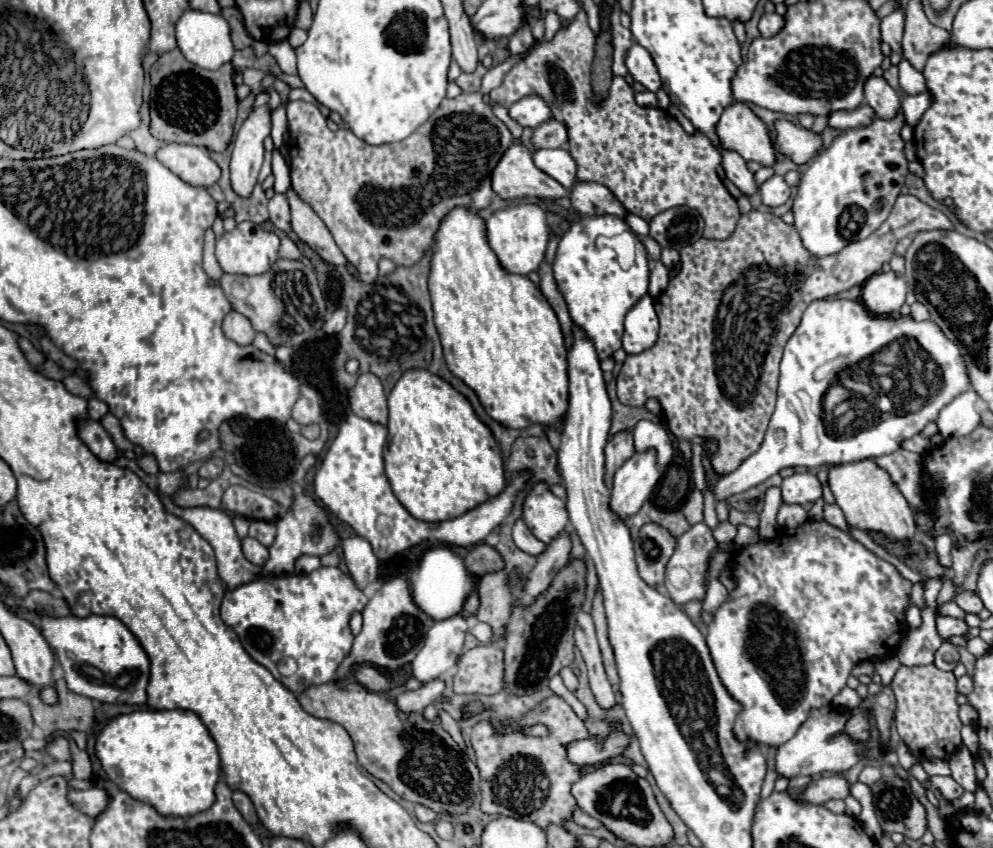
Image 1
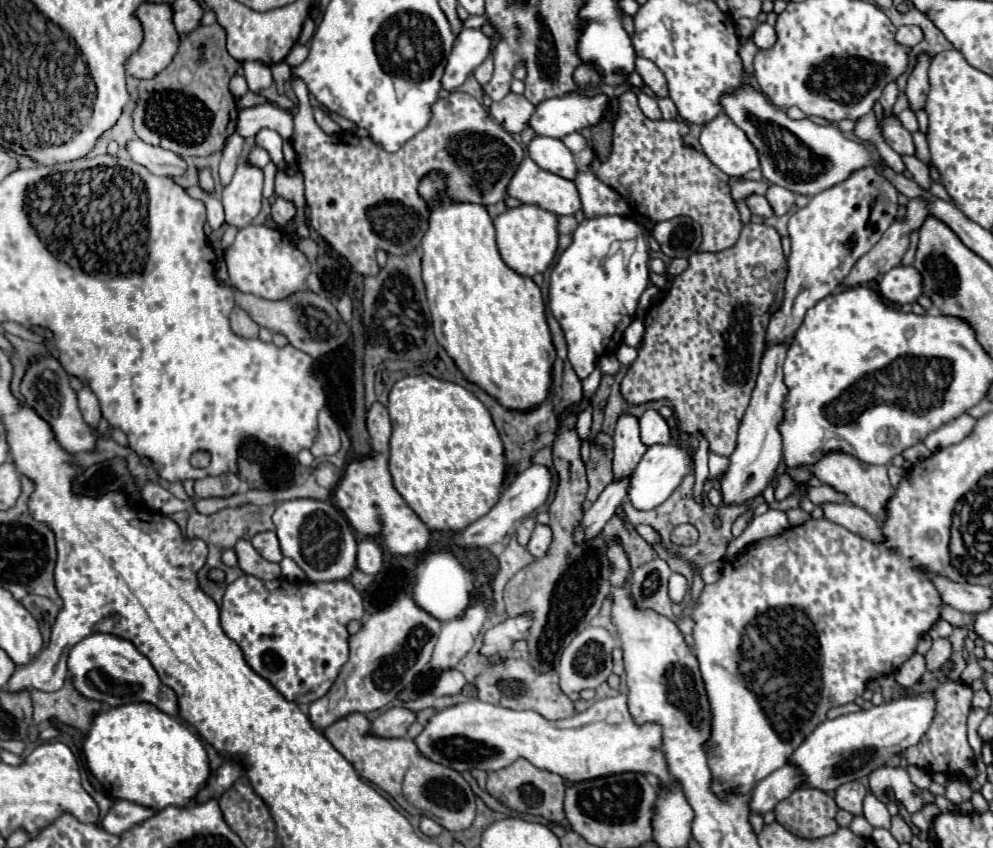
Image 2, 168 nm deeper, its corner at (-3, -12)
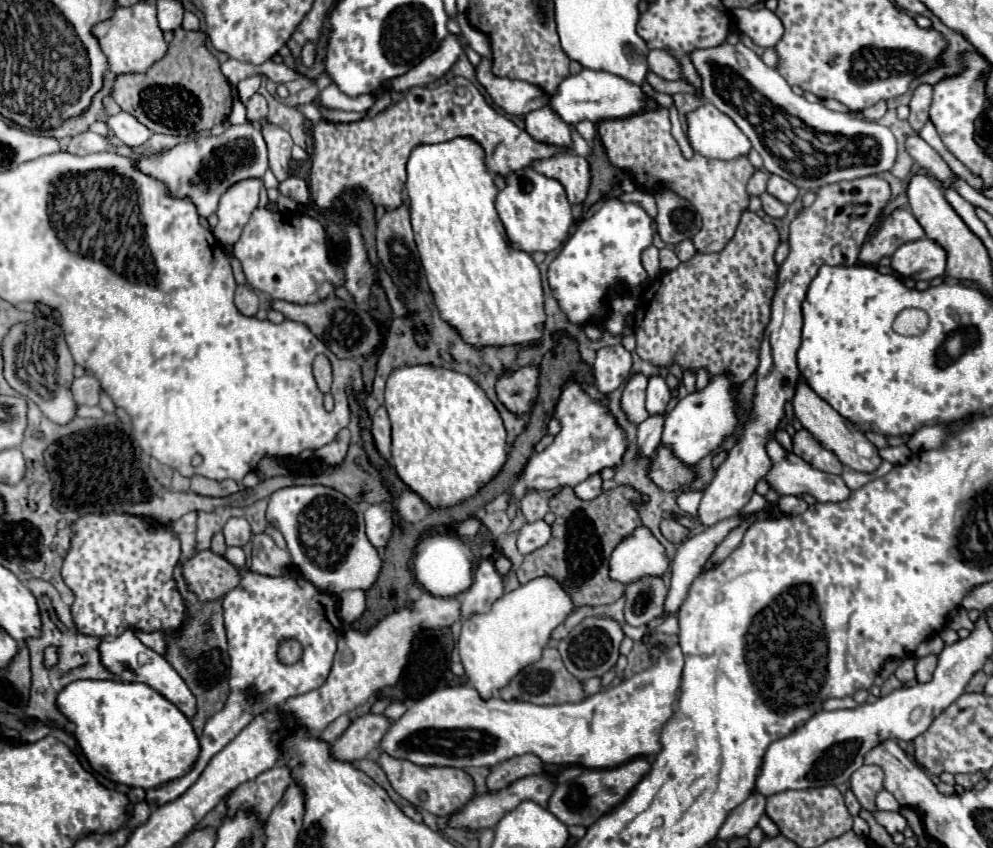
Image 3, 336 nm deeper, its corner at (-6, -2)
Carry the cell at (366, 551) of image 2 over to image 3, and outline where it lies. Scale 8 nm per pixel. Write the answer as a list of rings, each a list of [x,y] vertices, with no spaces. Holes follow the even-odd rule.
[[[380,504],[366,508],[366,534],[368,534],[368,540],[376,548],[382,548],[388,544],[392,536],[392,528],[394,528],[394,522],[392,522],[390,508],[380,506]]]

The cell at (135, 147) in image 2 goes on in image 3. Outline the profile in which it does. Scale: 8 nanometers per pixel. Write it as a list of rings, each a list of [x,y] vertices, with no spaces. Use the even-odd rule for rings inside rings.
[[[118,112],[118,114],[112,114],[108,116],[106,120],[108,128],[128,146],[136,148],[136,146],[142,146],[148,136],[150,136],[150,130],[146,126],[142,126],[132,114],[128,112]]]

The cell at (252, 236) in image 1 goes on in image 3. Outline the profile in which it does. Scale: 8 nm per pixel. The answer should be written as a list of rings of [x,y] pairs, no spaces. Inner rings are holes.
[[[256,208],[242,230],[240,240],[234,244],[234,256],[244,268],[246,282],[272,300],[316,304],[346,282],[342,268],[330,260],[324,226],[306,214],[280,214]]]

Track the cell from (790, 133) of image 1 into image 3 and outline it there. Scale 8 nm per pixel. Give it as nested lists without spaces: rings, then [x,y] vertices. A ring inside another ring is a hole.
[[[722,42],[714,48],[694,50],[690,52],[690,62],[702,80],[704,100],[712,102],[736,122],[752,142],[752,148],[762,156],[764,168],[770,174],[782,176],[798,188],[816,190],[826,184],[888,172],[894,166],[896,138],[890,128],[828,110],[820,102],[810,102],[794,94],[780,72],[768,68],[762,58],[742,42]],[[796,128],[814,132],[816,140],[810,142],[810,152],[800,150],[790,138]]]

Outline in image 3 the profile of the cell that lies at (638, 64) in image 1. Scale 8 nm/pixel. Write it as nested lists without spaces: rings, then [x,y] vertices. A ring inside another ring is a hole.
[[[650,50],[648,54],[648,66],[654,74],[658,74],[664,80],[680,80],[682,70],[678,58],[668,50]]]

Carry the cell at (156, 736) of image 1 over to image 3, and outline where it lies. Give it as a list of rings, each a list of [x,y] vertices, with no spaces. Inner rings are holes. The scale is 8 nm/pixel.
[[[74,680],[58,692],[56,708],[76,724],[74,736],[92,770],[118,784],[144,790],[162,786],[162,782],[186,774],[200,750],[190,720],[146,684]]]

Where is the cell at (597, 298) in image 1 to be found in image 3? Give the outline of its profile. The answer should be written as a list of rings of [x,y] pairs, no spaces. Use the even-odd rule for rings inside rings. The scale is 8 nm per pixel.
[[[606,200],[604,206],[588,220],[578,224],[578,230],[564,244],[556,260],[548,268],[550,288],[574,326],[584,326],[586,322],[600,324],[608,316],[606,296],[608,292],[620,292],[620,284],[638,286],[648,278],[642,268],[640,254],[652,244],[654,236],[654,220],[638,202],[620,202]]]

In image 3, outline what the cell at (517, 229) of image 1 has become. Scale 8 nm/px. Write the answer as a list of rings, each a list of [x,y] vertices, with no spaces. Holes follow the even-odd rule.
[[[530,166],[510,172],[504,180],[506,180],[506,186],[498,192],[496,210],[500,220],[506,226],[510,242],[528,254],[538,250],[552,252],[560,248],[568,238],[570,226],[574,224],[564,186],[558,180],[548,178]]]

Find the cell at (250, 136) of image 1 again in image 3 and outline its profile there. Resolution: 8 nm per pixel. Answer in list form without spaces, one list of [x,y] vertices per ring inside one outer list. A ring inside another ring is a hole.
[[[250,178],[246,182],[238,182],[232,186],[222,198],[218,206],[218,224],[214,226],[214,236],[224,246],[232,246],[238,242],[242,228],[246,226],[250,214],[258,206],[258,192],[262,182]]]

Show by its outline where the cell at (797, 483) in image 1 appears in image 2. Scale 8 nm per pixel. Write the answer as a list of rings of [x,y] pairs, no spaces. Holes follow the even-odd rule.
[[[769,508],[765,514],[759,514],[753,518],[753,522],[745,528],[745,532],[739,538],[733,538],[727,546],[727,556],[735,558],[739,556],[739,552],[745,552],[751,544],[769,538],[769,536],[777,536],[779,532],[785,532],[789,528],[789,520],[787,514],[783,510],[775,510]]]

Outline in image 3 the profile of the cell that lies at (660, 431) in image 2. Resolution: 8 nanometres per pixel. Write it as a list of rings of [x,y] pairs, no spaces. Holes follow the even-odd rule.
[[[660,374],[650,376],[646,392],[646,410],[650,414],[664,414],[668,400],[670,400],[670,388],[666,386],[666,380]]]

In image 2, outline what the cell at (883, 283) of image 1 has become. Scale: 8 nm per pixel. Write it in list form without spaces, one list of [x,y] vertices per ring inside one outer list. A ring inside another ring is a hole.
[[[897,266],[881,278],[877,290],[883,300],[893,302],[895,306],[913,304],[921,294],[919,272],[915,272],[913,266]]]

